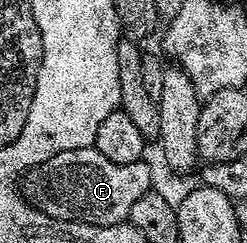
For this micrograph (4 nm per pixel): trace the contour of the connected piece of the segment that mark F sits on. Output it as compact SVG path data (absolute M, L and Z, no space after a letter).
M95 147L88 148L58 148L54 157L49 157L28 170L29 193L27 189L27 200L29 204L35 206L39 211L43 211L48 217L54 217L60 221L78 221L88 225L104 225L106 227L128 222L131 207L135 207L135 202L138 199L143 199L143 195L154 188L152 167L145 159L126 165L116 165Z

